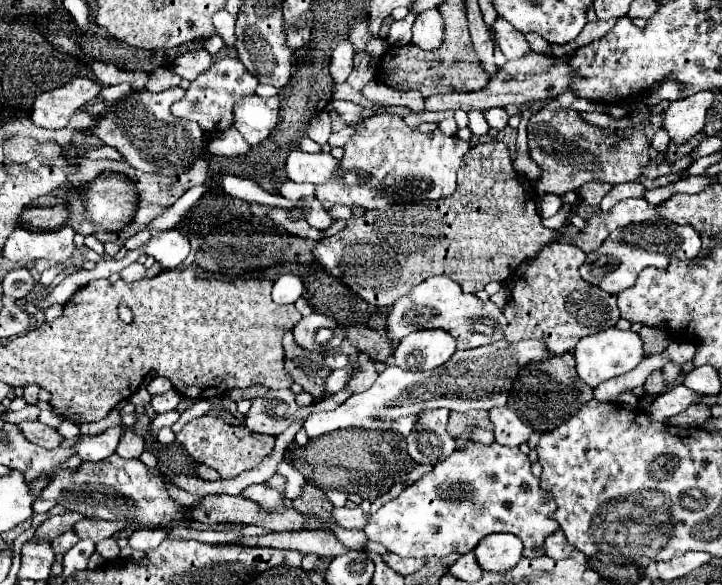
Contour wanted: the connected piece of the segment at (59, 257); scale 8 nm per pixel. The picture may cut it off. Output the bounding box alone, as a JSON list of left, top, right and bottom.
[2,226,76,262]

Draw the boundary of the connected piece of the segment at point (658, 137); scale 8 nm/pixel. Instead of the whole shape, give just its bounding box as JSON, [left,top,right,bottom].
[652,130,668,156]

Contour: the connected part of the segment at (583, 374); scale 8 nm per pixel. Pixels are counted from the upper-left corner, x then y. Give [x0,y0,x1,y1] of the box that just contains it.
[574,328,644,388]

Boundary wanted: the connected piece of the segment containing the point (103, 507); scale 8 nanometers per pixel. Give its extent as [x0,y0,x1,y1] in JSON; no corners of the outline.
[40,454,190,528]

